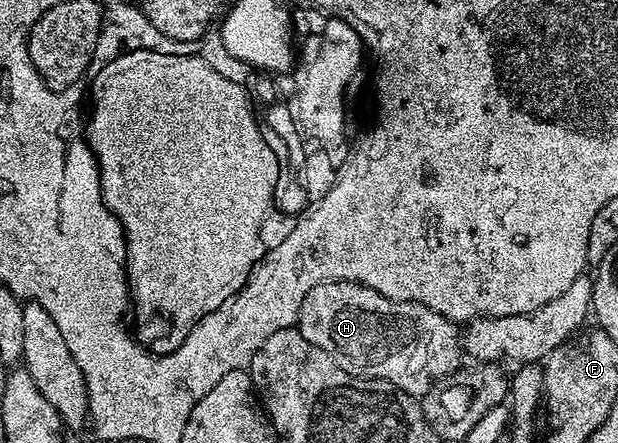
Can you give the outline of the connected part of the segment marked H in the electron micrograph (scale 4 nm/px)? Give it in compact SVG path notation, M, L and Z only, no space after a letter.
M334 280L313 286L299 311L297 327L300 334L313 342L313 346L321 346L325 354L334 356L349 374L365 376L369 380L384 380L416 398L426 397L436 385L459 371L465 360L465 344L461 339L460 325L456 321L441 315L437 310L429 310L429 306L390 300L377 290L348 280Z

